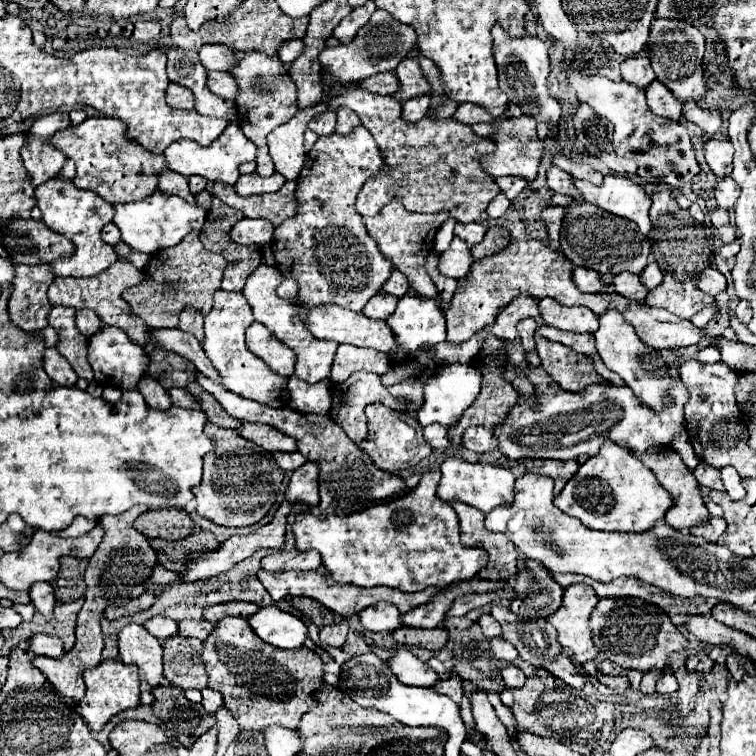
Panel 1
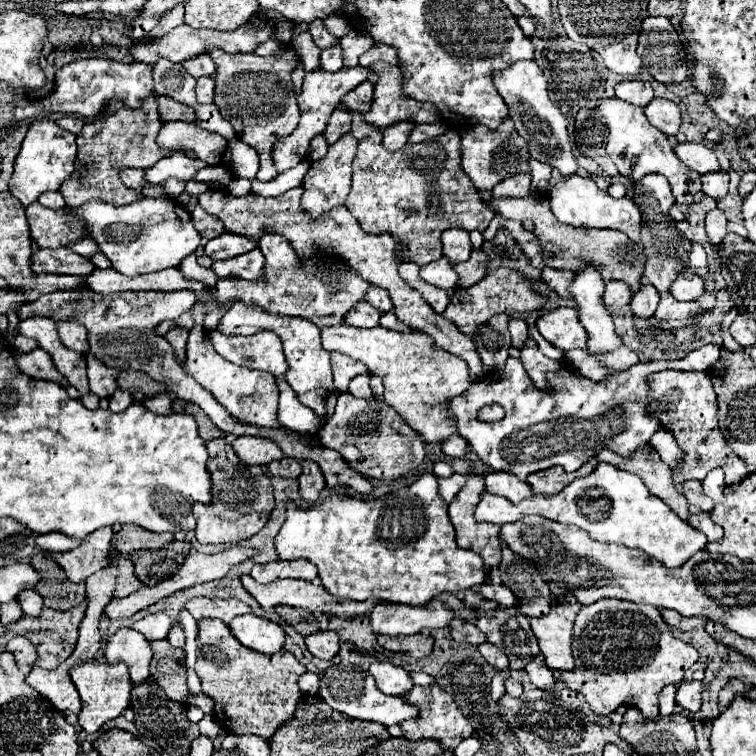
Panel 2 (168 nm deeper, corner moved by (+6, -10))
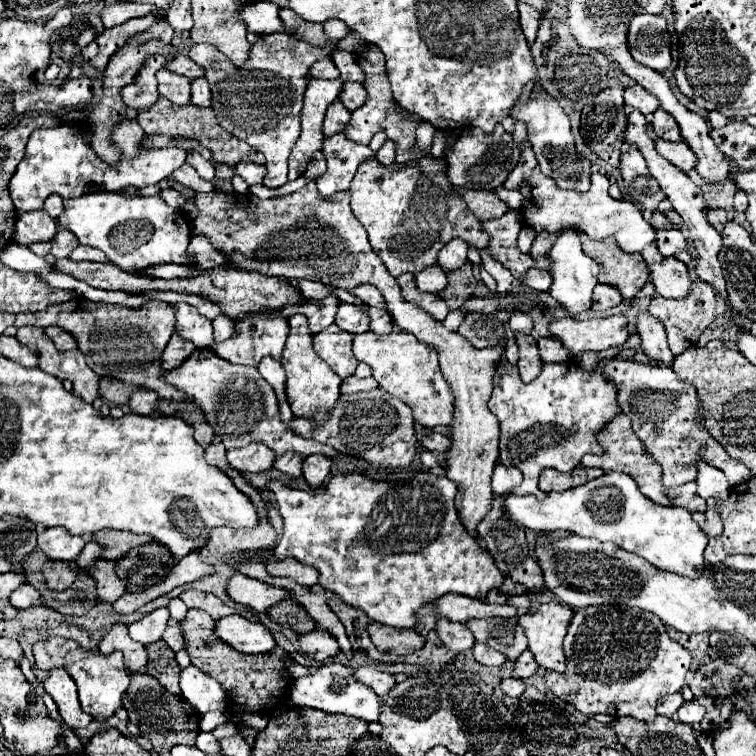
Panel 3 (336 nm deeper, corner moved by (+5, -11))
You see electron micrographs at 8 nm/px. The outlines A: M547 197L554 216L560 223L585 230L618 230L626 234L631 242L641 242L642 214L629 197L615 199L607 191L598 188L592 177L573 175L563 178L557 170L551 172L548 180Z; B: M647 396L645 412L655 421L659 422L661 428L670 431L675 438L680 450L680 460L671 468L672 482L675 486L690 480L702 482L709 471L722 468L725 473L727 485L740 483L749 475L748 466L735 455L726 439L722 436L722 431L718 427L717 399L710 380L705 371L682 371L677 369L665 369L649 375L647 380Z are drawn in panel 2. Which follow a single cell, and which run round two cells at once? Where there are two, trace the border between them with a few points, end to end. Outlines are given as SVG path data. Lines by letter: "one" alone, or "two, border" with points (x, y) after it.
A: one
B: one

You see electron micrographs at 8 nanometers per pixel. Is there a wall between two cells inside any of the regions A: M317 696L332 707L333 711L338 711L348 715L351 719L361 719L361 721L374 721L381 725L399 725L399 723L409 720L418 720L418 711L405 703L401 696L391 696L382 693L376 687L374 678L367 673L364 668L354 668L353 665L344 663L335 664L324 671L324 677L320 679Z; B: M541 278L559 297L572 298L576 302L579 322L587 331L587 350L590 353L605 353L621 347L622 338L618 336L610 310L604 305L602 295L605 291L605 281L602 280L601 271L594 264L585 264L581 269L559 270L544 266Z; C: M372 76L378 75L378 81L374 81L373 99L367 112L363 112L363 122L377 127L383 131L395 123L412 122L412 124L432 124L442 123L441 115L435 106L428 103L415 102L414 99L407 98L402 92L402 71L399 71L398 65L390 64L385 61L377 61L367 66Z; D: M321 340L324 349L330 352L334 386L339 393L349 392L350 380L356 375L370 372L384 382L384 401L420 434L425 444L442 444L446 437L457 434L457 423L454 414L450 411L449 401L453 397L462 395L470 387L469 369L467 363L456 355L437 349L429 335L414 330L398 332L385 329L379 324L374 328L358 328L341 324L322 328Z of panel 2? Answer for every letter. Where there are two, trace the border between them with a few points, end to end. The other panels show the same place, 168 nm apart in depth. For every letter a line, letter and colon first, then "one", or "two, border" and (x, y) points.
A: one
B: two, border (573, 271), (570, 282), (566, 287), (566, 291), (571, 297)
C: one
D: two, border (330, 352), (336, 351), (347, 354), (359, 360), (368, 371)

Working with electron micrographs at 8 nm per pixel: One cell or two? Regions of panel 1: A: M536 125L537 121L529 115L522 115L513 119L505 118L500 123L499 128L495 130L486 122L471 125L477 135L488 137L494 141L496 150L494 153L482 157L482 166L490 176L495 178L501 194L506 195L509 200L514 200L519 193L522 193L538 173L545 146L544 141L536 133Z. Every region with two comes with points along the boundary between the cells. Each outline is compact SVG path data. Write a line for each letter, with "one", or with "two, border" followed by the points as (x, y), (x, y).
A: two, border (495, 178), (502, 175), (518, 176), (527, 183)

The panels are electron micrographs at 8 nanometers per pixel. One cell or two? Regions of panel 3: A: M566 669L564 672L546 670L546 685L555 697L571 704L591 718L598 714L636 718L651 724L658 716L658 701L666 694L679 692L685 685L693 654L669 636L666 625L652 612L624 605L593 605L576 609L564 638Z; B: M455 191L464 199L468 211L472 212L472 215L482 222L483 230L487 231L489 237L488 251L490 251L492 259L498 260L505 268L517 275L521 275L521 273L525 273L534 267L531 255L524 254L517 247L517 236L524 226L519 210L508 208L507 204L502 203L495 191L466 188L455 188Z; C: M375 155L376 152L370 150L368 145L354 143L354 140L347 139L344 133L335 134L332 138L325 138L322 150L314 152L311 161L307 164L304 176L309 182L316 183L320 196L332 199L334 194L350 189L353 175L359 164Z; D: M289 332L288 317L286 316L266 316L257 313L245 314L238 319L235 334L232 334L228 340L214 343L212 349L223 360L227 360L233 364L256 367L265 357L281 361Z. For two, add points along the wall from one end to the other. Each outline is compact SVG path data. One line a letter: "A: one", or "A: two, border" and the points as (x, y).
A: one
B: two, border (510, 210), (494, 219), (486, 219), (482, 222)
C: two, border (322, 150), (326, 163), (325, 171), (312, 181)
D: one

